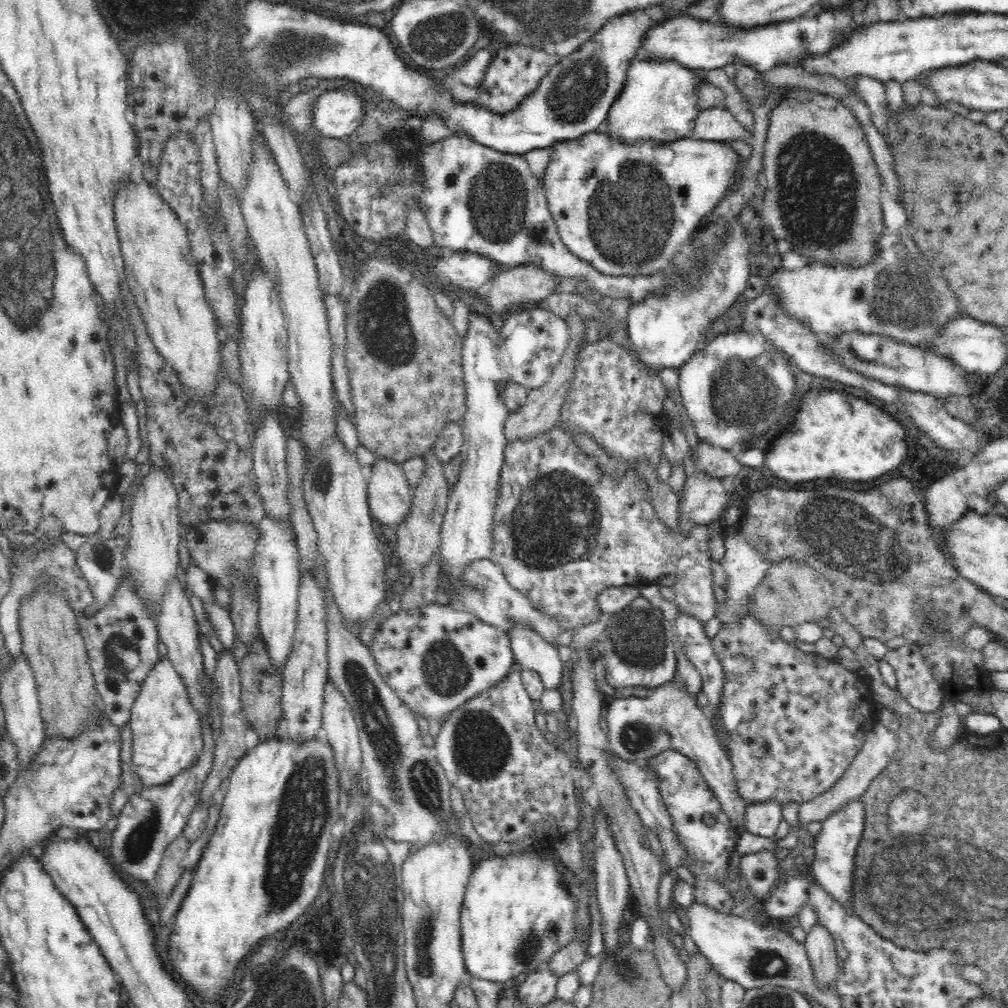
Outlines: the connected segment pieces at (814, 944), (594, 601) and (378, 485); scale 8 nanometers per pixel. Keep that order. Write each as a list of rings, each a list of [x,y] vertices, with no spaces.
[[[817,920],[817,923],[808,930],[804,943],[813,959],[814,967],[818,968],[818,981],[820,983],[837,981],[840,971],[836,960],[837,950],[834,937],[826,925]]]
[[[555,424],[547,430],[540,430],[538,434],[523,435],[522,438],[514,438],[507,442],[494,514],[493,550],[489,558],[503,569],[509,585],[516,589],[521,597],[526,599],[526,604],[530,605],[530,609],[534,609],[534,612],[538,613],[538,616],[544,617],[547,622],[553,622],[562,632],[568,630],[574,632],[575,628],[582,628],[599,622],[600,616],[604,613],[601,609],[600,596],[606,589],[622,585],[636,585],[639,588],[651,584],[658,585],[664,576],[674,576],[676,580],[672,589],[675,593],[677,606],[699,618],[702,623],[707,624],[711,618],[717,616],[719,611],[717,598],[715,597],[717,585],[714,584],[714,576],[712,575],[713,559],[710,554],[710,540],[716,536],[725,538],[722,523],[696,524],[688,532],[682,532],[679,527],[677,530],[672,530],[668,524],[670,523],[666,523],[665,516],[662,516],[662,512],[659,510],[657,496],[654,496],[653,488],[650,487],[650,483],[646,481],[645,476],[641,475],[641,471],[637,470],[636,466],[602,467],[600,462],[593,458],[593,454],[589,454],[588,450],[578,446],[573,441],[564,426]]]
[[[376,456],[367,484],[367,499],[371,515],[383,526],[397,526],[411,506],[412,487],[403,465],[392,458]]]

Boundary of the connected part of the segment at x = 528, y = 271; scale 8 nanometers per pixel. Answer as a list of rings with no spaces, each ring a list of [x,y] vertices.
[[[529,262],[502,269],[493,278],[493,287],[486,299],[499,312],[506,312],[508,306],[530,302],[534,304],[546,300],[560,288],[562,276],[546,270],[542,264]]]

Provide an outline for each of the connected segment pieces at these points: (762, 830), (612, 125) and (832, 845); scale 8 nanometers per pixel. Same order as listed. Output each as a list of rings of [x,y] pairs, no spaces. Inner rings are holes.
[[[774,803],[748,805],[744,810],[742,828],[756,836],[771,837],[782,819],[781,808]]]
[[[646,48],[634,58],[629,68],[622,93],[613,102],[606,116],[606,136],[618,146],[627,149],[641,149],[642,146],[661,147],[685,138],[695,138],[695,126],[704,110],[700,106],[700,87],[705,84],[705,80],[700,72],[680,64],[676,59],[650,55]]]
[[[860,801],[847,804],[841,811],[828,817],[821,824],[818,837],[814,838],[814,862],[808,874],[819,887],[828,893],[842,910],[857,915],[855,882],[857,878],[857,850],[864,830],[864,809]]]

